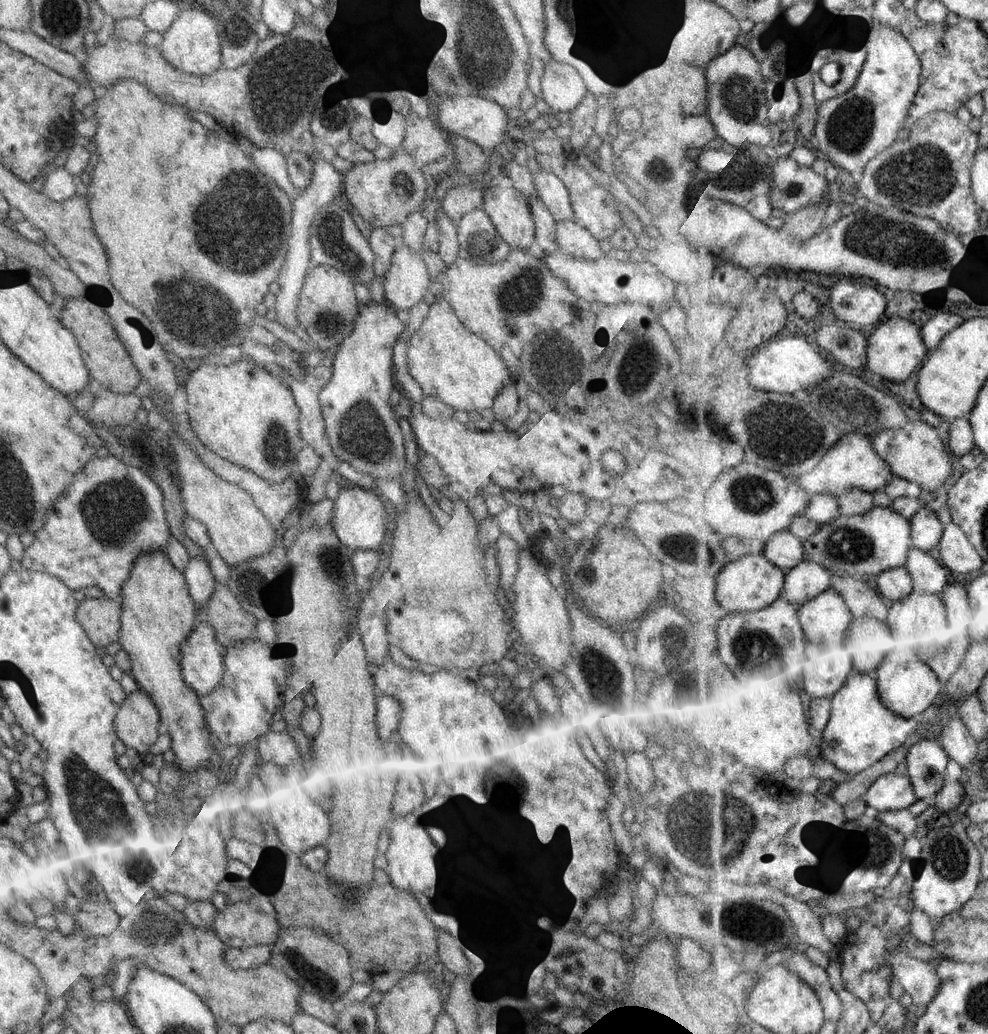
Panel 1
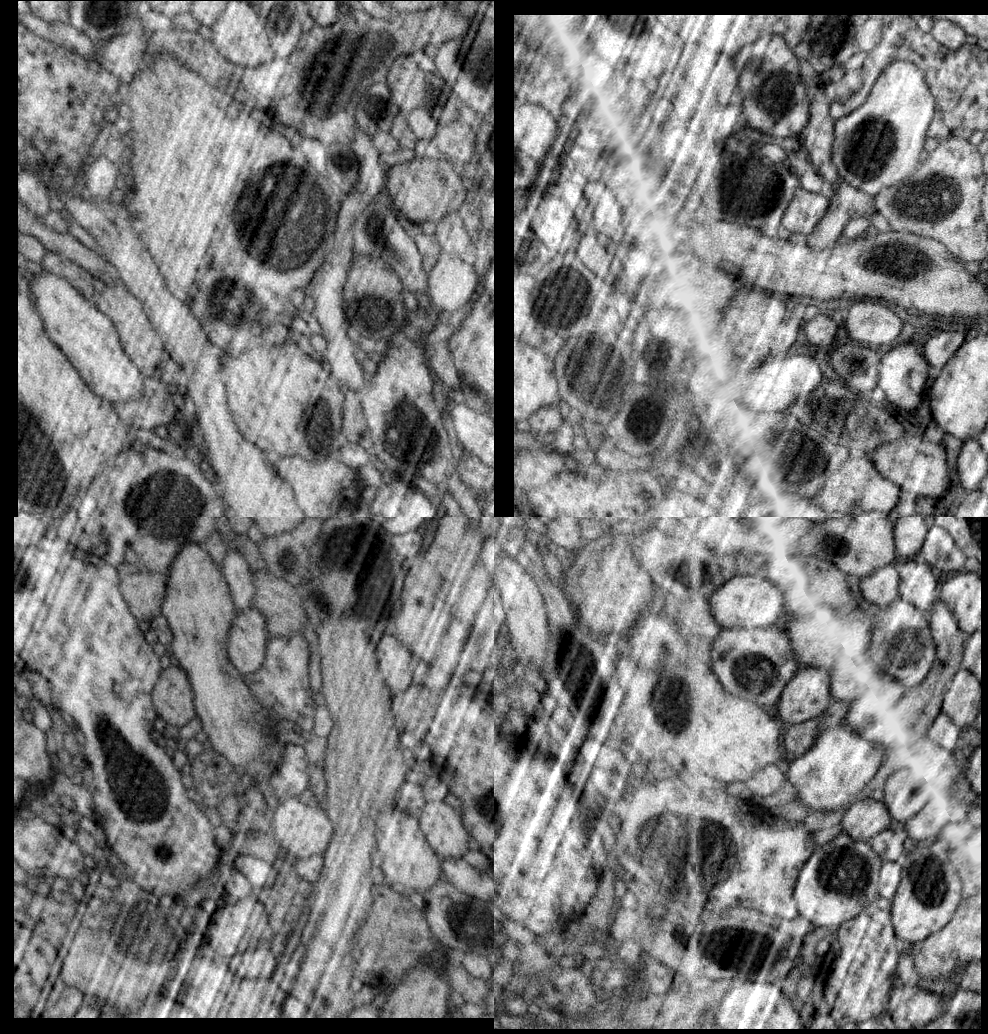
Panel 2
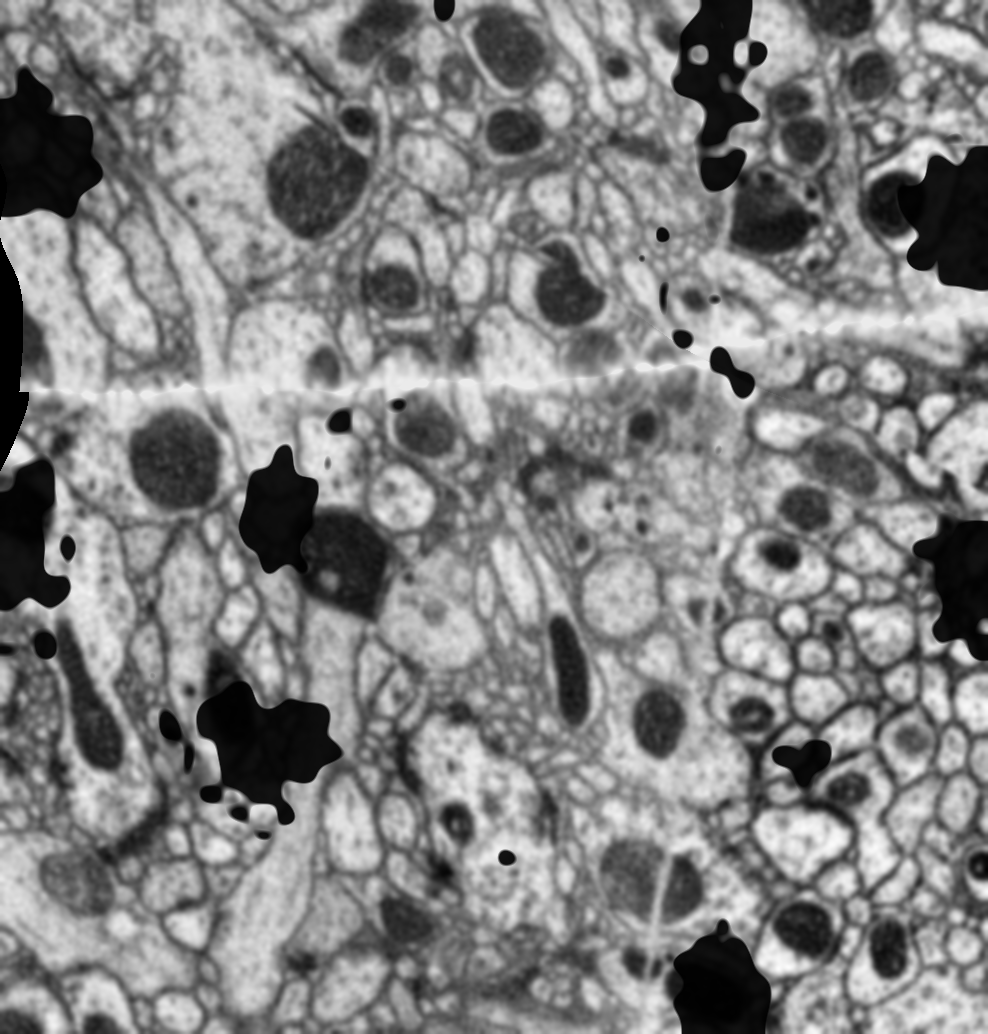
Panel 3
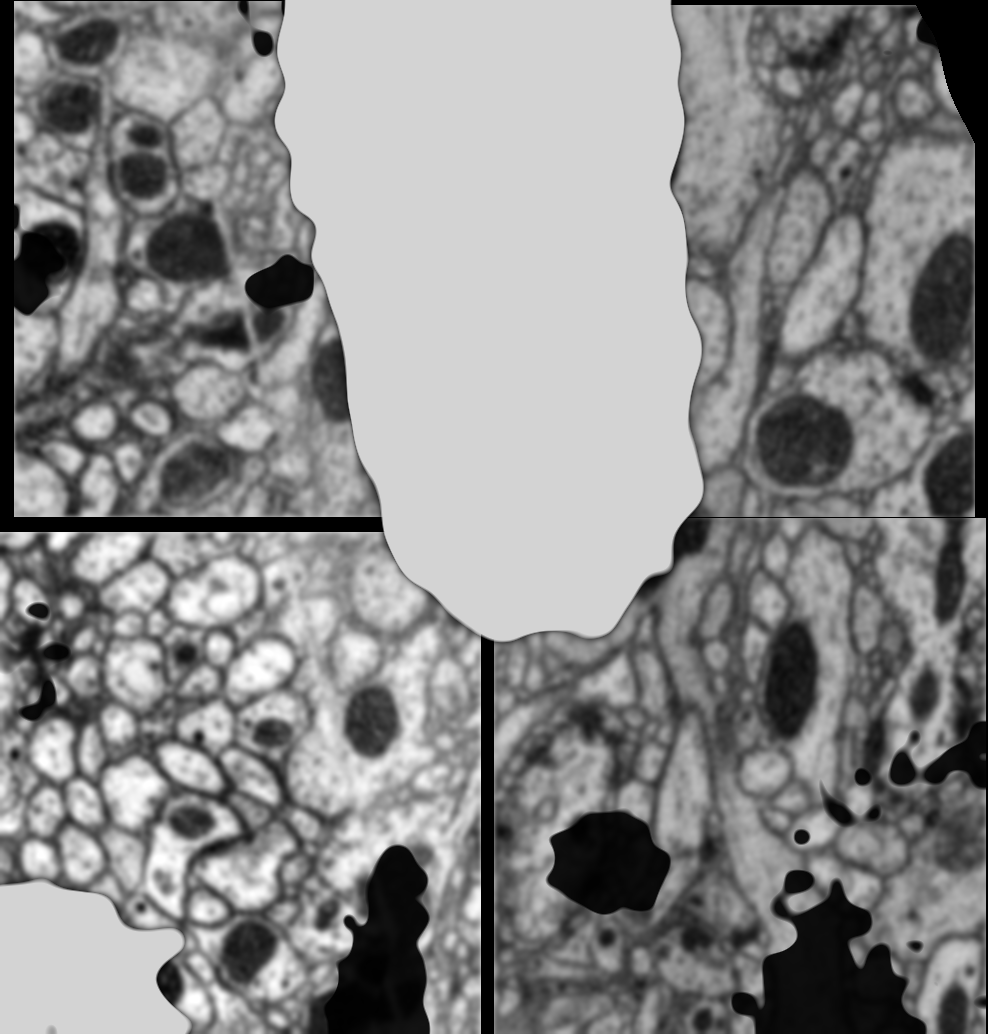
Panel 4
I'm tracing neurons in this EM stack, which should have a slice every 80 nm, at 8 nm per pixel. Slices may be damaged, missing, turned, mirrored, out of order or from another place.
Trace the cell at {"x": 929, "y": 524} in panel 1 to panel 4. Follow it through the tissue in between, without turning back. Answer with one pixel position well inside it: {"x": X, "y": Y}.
{"x": 81, "y": 680}

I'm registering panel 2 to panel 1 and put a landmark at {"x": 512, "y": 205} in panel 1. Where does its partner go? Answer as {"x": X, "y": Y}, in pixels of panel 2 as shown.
{"x": 558, "y": 212}

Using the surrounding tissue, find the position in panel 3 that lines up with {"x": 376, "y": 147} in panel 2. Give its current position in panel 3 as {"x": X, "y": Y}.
{"x": 393, "y": 111}

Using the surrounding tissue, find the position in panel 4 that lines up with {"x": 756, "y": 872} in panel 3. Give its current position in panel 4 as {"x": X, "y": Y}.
{"x": 286, "y": 889}

